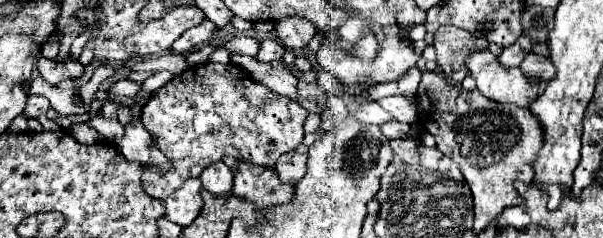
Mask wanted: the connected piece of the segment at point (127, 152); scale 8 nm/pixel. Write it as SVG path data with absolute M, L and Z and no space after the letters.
M131 117L131 121L125 125L125 135L119 141L119 151L127 161L139 161L143 167L161 165L161 169L165 169L165 165L169 165L165 155L157 149L153 135L143 127L141 117Z

